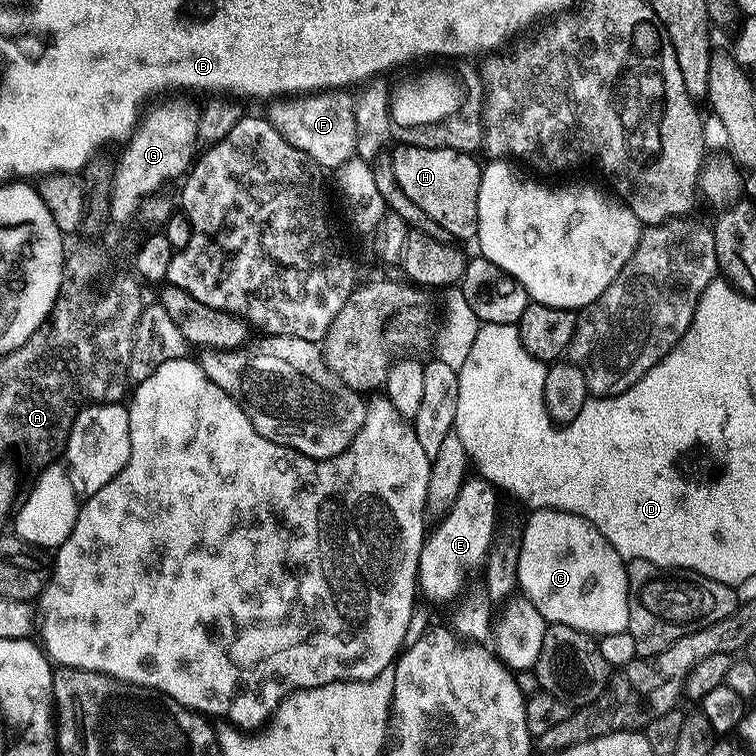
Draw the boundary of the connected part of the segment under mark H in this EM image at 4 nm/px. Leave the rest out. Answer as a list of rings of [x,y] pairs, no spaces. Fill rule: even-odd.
[[[397,143],[390,152],[394,178],[398,178],[402,194],[406,194],[406,198],[410,198],[410,202],[414,202],[414,206],[419,206],[429,218],[434,218],[434,222],[438,222],[438,226],[442,226],[442,230],[446,230],[446,234],[453,241],[471,241],[478,230],[478,186],[482,164],[476,159],[471,152],[459,152],[453,148],[423,148],[402,143]]]

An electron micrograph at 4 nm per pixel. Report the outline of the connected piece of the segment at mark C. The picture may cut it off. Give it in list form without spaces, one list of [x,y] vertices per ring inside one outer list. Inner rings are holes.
[[[538,508],[527,513],[524,537],[518,540],[518,588],[523,599],[529,600],[549,624],[574,626],[597,638],[606,634],[618,634],[628,630],[628,569],[626,562],[602,538],[602,534],[581,516],[560,512],[556,508]]]

